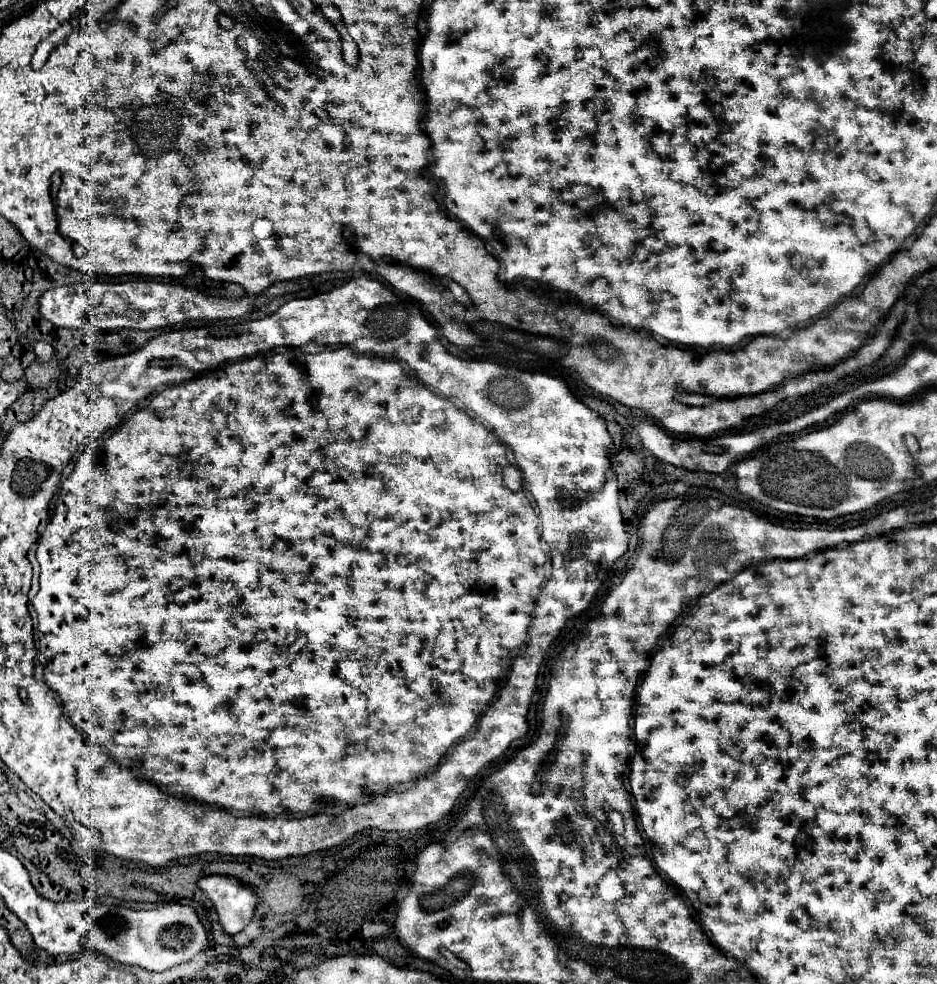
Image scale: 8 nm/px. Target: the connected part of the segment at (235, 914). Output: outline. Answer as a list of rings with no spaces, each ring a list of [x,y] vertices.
[[[208,875],[198,881],[198,887],[214,903],[220,915],[220,925],[226,933],[240,933],[254,917],[256,895],[248,885],[240,883],[238,879],[224,875]]]

